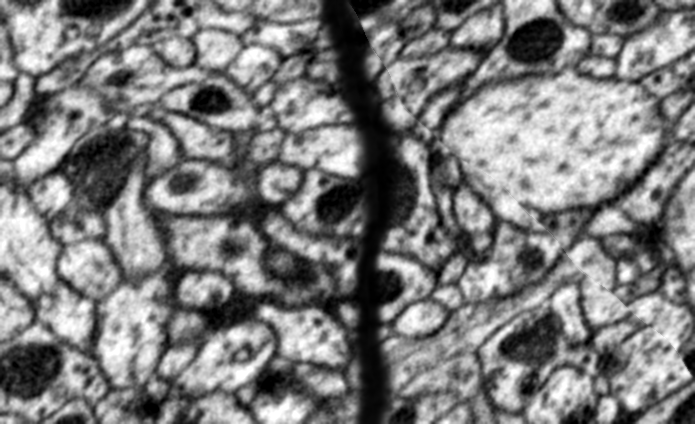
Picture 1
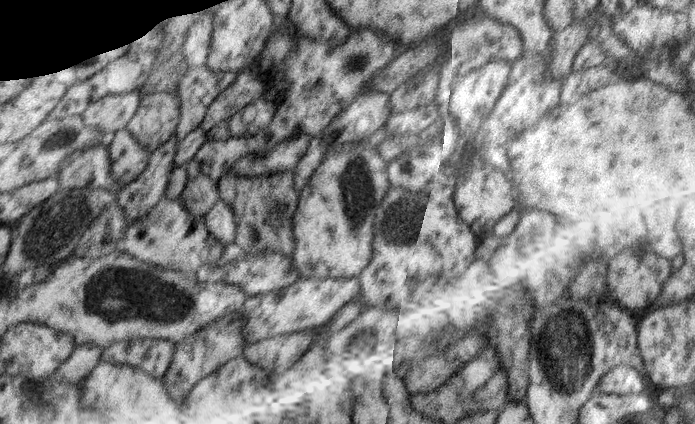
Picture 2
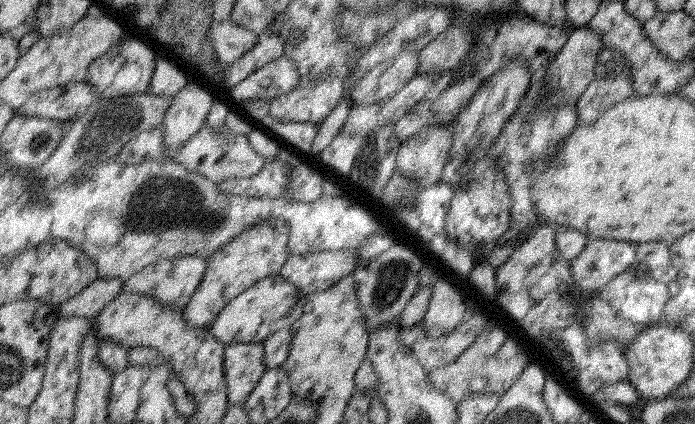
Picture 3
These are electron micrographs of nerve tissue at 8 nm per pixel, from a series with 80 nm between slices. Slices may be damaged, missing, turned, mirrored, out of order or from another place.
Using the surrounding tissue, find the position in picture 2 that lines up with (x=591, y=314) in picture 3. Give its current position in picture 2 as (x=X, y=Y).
(x=603, y=295)

